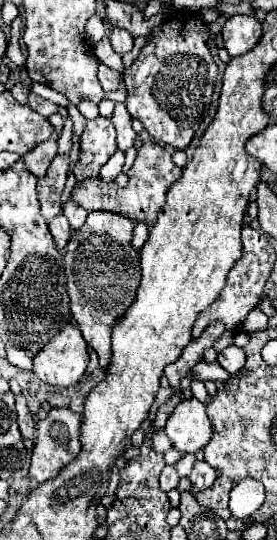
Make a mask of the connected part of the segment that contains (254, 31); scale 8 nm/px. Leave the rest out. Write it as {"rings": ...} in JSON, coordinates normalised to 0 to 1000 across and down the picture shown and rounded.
{"rings":[[[834,30],[805,48],[805,78],[834,104],[870,104],[913,93],[942,74],[942,41],[913,30]]]}

